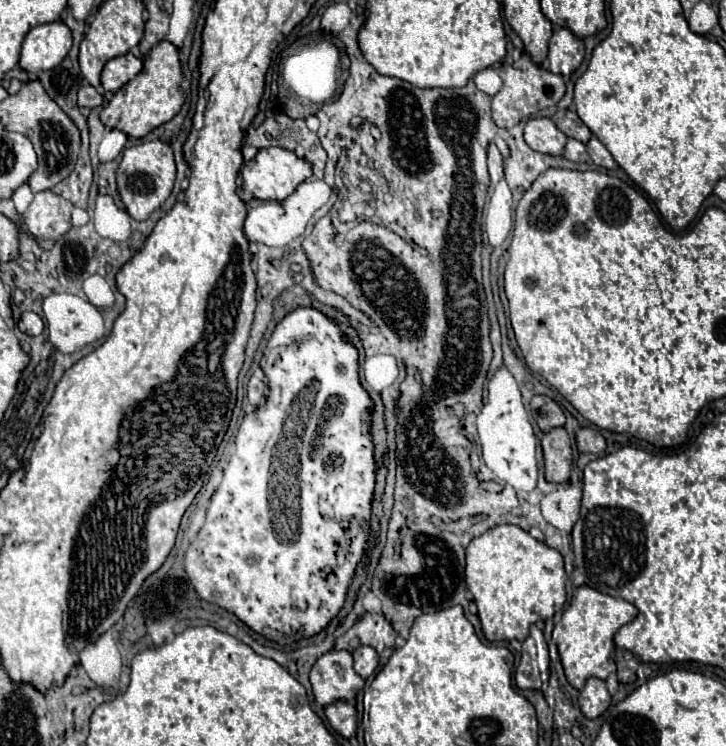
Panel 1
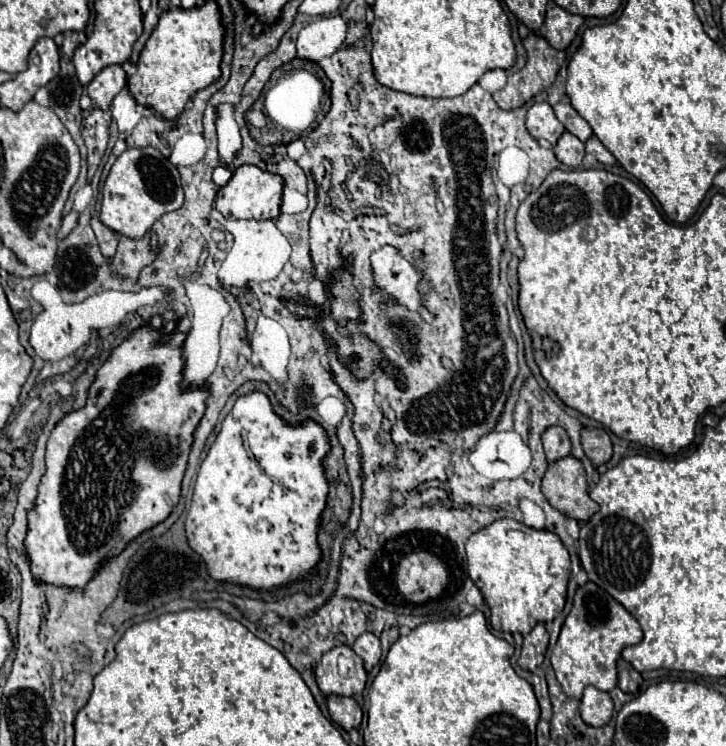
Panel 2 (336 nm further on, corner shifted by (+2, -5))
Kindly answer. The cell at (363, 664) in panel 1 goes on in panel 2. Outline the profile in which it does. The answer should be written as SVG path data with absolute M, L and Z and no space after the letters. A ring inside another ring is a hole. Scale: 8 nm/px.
M365 632L361 634L355 644L353 644L353 652L357 656L361 656L363 664L365 664L365 670L369 672L379 660L381 660L381 644L379 644L379 638L371 632Z

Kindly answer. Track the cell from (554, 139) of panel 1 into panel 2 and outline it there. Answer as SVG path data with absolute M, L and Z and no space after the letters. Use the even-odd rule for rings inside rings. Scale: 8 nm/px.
M535 102L527 110L527 130L535 140L549 140L553 146L565 132L563 124L555 118L553 108L547 102Z

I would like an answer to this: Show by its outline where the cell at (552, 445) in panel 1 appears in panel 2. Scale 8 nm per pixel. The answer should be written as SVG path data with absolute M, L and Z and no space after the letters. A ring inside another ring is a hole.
M565 456L549 464L541 490L553 508L577 522L587 522L597 512L597 502L587 494L585 468L575 456Z

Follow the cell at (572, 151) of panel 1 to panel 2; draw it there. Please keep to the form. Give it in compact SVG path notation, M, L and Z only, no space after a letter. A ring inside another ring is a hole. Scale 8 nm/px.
M563 132L563 136L559 138L559 142L555 144L553 150L555 150L557 160L563 162L569 168L581 166L583 156L585 156L585 144L577 136L573 136L569 132Z

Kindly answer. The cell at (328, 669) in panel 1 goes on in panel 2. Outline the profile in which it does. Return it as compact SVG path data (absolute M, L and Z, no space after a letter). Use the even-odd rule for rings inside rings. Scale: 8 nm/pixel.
M341 644L323 654L317 662L315 678L323 696L355 696L365 690L367 672L361 658L349 646Z

